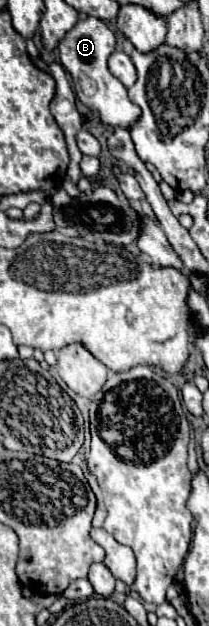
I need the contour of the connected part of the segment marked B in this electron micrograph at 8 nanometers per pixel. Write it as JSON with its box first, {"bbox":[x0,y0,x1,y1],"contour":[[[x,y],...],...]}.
{"bbox":[59,17,141,130],"contour":[[[87,17],[83,22],[77,22],[59,42],[61,64],[71,74],[75,92],[79,100],[99,116],[101,124],[107,128],[125,128],[131,130],[133,124],[141,118],[141,108],[133,104],[127,96],[127,88],[109,72],[107,56],[115,50],[115,36],[113,32],[99,20]]]}

